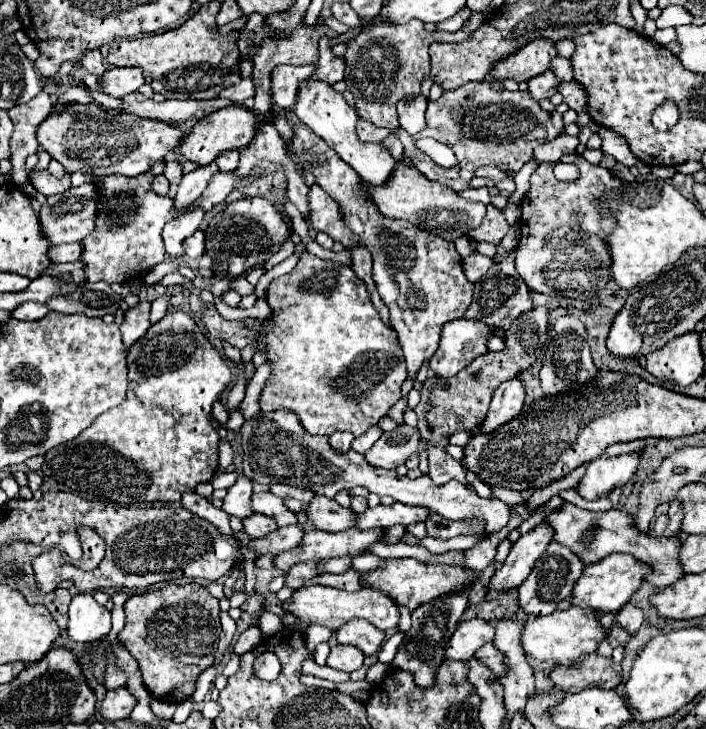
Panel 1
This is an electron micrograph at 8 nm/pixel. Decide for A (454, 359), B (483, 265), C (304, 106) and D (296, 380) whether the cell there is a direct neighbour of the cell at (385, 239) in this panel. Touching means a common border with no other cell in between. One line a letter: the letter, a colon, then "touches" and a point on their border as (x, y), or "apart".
A: touches (440, 334)
B: touches (464, 273)
C: touches (335, 152)
D: touches (402, 351)

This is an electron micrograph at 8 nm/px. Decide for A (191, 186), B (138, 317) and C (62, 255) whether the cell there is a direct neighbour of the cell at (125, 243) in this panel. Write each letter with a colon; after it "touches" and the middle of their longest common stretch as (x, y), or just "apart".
A: touches (171, 208)
B: apart
C: touches (82, 250)

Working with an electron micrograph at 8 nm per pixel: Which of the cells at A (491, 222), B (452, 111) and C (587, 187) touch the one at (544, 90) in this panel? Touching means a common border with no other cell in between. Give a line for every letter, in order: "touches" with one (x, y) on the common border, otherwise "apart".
A: apart
B: touches (532, 96)
C: apart

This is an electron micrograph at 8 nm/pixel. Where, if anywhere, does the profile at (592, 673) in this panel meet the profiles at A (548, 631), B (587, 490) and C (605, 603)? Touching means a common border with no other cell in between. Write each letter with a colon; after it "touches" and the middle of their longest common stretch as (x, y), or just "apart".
A: touches (576, 662)
B: apart
C: apart

